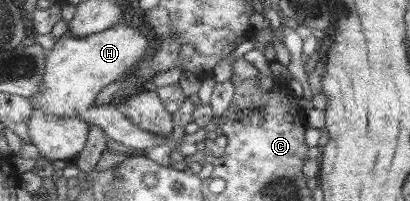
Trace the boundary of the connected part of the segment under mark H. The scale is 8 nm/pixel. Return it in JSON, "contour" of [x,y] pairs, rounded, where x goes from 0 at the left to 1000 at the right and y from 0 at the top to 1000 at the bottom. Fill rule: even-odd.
{"contour":[[[298,90],[273,139],[220,179],[171,184],[154,169],[112,259],[95,448],[71,488],[78,542],[139,587],[168,587],[185,557],[212,552],[232,522],[251,428],[280,413],[285,388],[324,338],[359,229],[363,199]]]}

